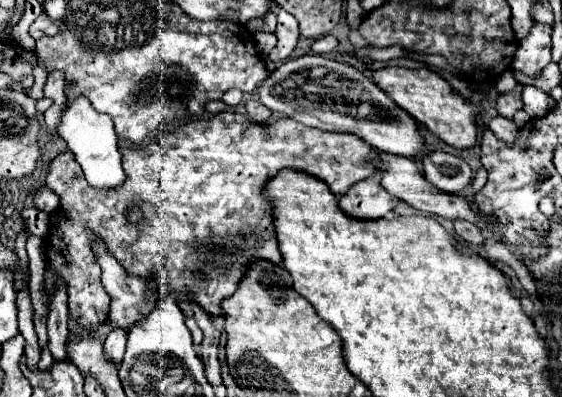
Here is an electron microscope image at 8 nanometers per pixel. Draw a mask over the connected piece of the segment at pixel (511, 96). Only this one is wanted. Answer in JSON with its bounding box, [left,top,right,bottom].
[496,91,522,119]

